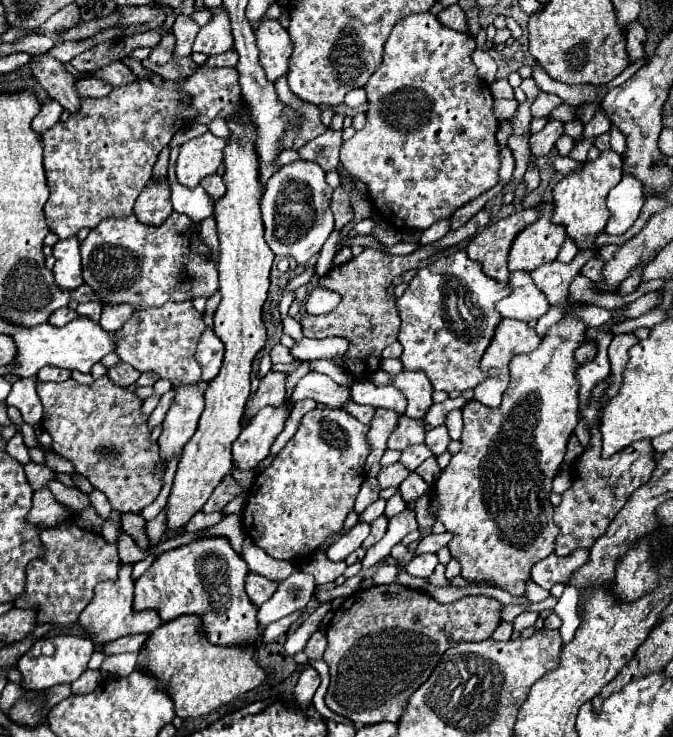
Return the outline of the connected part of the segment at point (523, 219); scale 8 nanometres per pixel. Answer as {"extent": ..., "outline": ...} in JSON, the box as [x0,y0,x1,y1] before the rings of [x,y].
{"extent":[465,207,541,283],"outline":[[[535,207],[521,209],[511,217],[491,223],[483,231],[479,231],[469,241],[465,251],[469,257],[475,257],[475,261],[481,263],[485,275],[507,283],[511,275],[507,269],[507,255],[509,255],[511,243],[525,227],[535,223],[539,217],[541,217],[541,209],[535,209]]]}

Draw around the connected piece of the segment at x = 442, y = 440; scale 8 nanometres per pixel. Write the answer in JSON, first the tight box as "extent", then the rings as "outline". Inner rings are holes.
{"extent":[425,425,451,455],"outline":[[[445,425],[435,427],[435,429],[431,429],[431,431],[425,435],[425,445],[427,445],[435,455],[445,453],[449,443],[451,443],[451,437],[449,437],[449,433],[447,433],[447,427],[445,427]]]}

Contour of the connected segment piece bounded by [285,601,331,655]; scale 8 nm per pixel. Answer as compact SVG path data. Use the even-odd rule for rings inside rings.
M331 601L321 603L321 605L305 619L305 623L303 623L293 635L289 635L289 639L287 639L287 643L285 643L285 653L287 653L287 655L295 655L295 653L299 653L299 651L305 647L307 639L317 631L317 625L321 623L321 619L325 617L325 613L330 609Z

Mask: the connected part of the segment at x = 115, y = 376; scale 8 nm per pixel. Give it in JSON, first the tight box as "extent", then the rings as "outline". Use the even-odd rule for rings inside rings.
{"extent":[107,363,139,387],"outline":[[[117,363],[115,367],[109,367],[107,369],[107,375],[109,375],[109,379],[113,379],[115,383],[119,383],[119,385],[123,385],[123,387],[127,387],[127,385],[131,385],[131,383],[135,383],[137,379],[139,379],[139,371],[137,369],[133,369],[133,367],[129,367],[127,363]]]}

